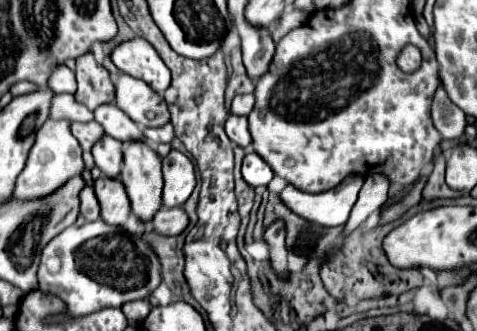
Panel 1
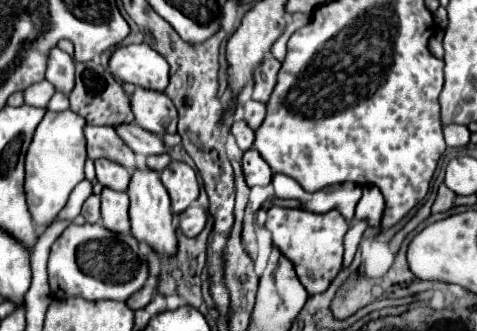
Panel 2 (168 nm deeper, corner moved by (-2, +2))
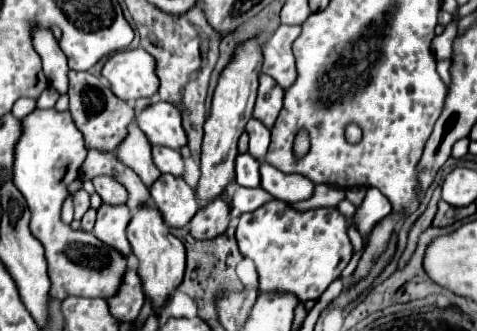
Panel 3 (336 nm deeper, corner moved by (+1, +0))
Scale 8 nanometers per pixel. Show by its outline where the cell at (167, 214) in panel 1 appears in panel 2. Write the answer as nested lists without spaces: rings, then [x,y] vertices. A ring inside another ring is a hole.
[[[192,206],[192,208],[188,208],[188,212],[182,212],[182,216],[180,216],[180,230],[182,230],[186,236],[194,238],[194,236],[198,236],[198,234],[204,230],[206,220],[208,220],[206,208],[202,208],[202,206]]]

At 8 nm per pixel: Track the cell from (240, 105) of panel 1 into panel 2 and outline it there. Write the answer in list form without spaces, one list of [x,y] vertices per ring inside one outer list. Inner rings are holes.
[[[248,100],[244,106],[244,122],[256,132],[262,124],[262,120],[266,118],[266,104],[260,104],[256,100]]]

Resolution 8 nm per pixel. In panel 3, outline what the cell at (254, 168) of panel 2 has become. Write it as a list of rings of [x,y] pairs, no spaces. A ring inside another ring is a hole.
[[[249,152],[245,154],[237,154],[235,158],[235,180],[239,186],[245,188],[257,188],[259,180],[261,180],[261,172],[259,172],[259,158],[253,158]]]

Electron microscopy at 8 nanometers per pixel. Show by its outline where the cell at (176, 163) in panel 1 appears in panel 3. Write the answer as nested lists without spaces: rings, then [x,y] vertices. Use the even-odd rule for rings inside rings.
[[[161,174],[149,190],[153,204],[161,210],[167,226],[181,228],[199,210],[195,190],[183,178],[173,178],[173,174]]]

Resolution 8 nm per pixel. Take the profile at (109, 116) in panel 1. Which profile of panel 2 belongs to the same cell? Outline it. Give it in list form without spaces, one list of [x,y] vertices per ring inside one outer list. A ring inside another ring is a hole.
[[[124,124],[124,128],[116,128],[116,132],[140,156],[152,156],[152,154],[166,154],[168,152],[168,148],[164,146],[164,140],[160,136],[146,132],[136,124]]]

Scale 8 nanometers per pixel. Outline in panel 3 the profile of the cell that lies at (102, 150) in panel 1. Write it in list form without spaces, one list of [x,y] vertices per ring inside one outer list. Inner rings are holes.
[[[93,178],[93,184],[95,184],[95,192],[101,196],[103,202],[109,202],[109,204],[125,204],[125,198],[129,198],[129,192],[113,182],[113,178]]]

